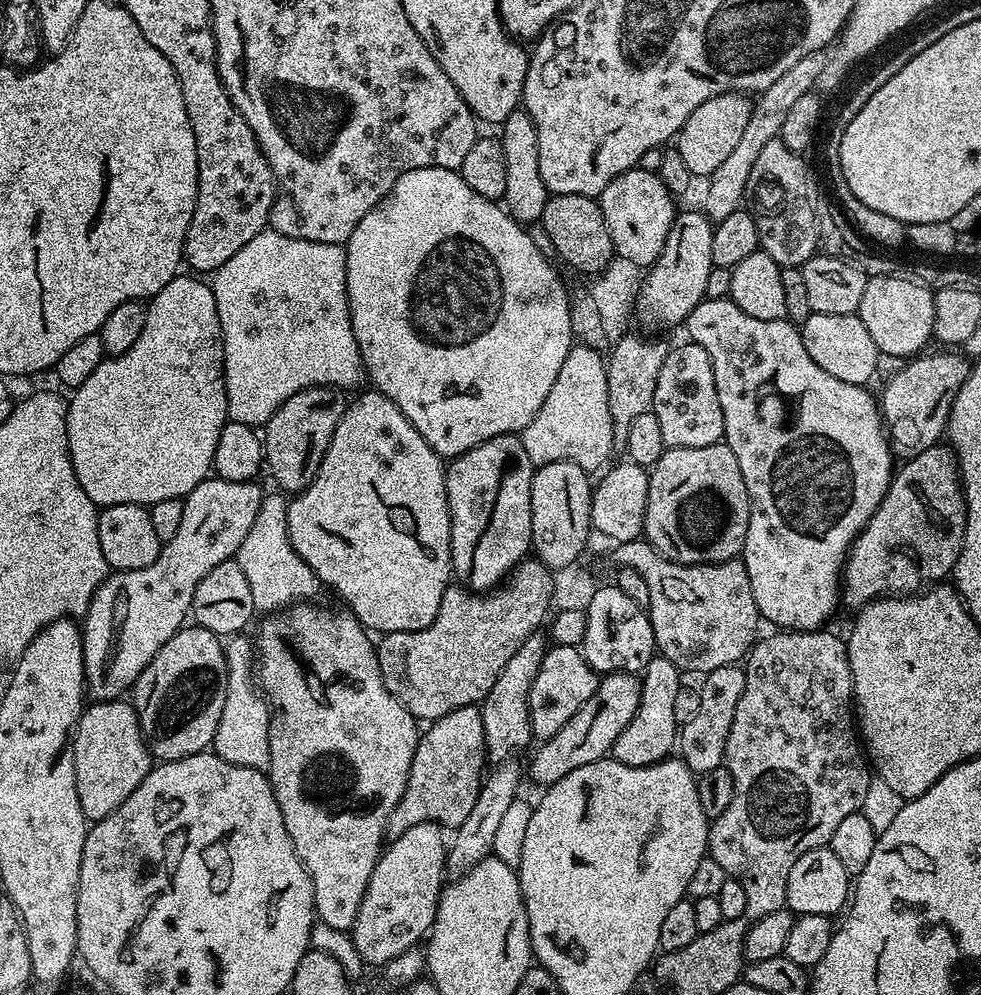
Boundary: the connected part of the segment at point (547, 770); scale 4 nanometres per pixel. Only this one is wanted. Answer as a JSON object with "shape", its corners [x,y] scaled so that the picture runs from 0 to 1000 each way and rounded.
{"shape":[[[622,675],[612,679],[612,688],[598,706],[593,706],[593,714],[589,714],[589,718],[585,718],[565,742],[549,749],[550,753],[542,764],[542,780],[550,790],[569,786],[569,782],[577,782],[581,774],[617,763],[623,757],[630,738],[638,734],[642,722],[646,722],[646,714],[650,714],[652,685],[653,680],[643,675]]]}

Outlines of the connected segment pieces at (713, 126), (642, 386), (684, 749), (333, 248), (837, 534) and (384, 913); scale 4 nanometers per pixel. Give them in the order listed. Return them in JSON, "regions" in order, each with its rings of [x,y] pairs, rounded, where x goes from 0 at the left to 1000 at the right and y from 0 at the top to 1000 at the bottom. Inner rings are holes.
{"regions":[[[[741,92],[735,96],[724,98],[699,119],[687,141],[691,155],[695,155],[695,163],[705,173],[706,178],[721,179],[726,172],[743,157],[744,151],[752,147],[752,139],[756,139],[756,131],[760,131],[760,123],[765,123],[768,102],[761,95],[752,92]]],[[[636,338],[623,347],[618,358],[620,372],[620,403],[622,404],[622,424],[624,425],[625,451],[635,451],[638,435],[641,434],[646,420],[659,416],[665,408],[667,388],[671,388],[671,372],[683,353],[682,347],[672,346],[669,342],[660,342],[656,338]]],[[[753,666],[741,667],[740,669],[732,669],[732,673],[728,673],[727,675],[721,676],[717,680],[718,688],[714,691],[714,709],[709,712],[709,717],[706,718],[705,721],[702,722],[701,725],[696,725],[695,731],[691,736],[691,760],[692,763],[696,764],[697,769],[707,777],[716,777],[720,774],[728,774],[729,772],[735,771],[738,767],[738,755],[740,754],[740,742],[744,738],[744,726],[748,726],[748,714],[752,714],[752,702],[756,697],[756,689],[758,688],[758,673],[757,670]]],[[[270,231],[259,235],[234,263],[215,274],[214,284],[228,337],[228,383],[233,422],[268,428],[292,400],[300,400],[300,396],[308,392],[366,391],[366,386],[372,385],[369,356],[357,324],[352,246],[301,241],[292,239],[292,235]]],[[[719,299],[702,316],[699,323],[701,330],[700,341],[706,346],[716,348],[720,356],[724,356],[724,364],[728,372],[728,388],[732,392],[732,404],[736,404],[736,420],[738,421],[737,445],[752,460],[752,472],[756,472],[756,480],[760,484],[760,492],[765,501],[765,529],[760,533],[760,545],[756,556],[756,566],[760,577],[765,581],[765,593],[769,597],[769,605],[773,609],[776,620],[783,623],[795,633],[805,635],[831,635],[839,632],[840,627],[848,619],[848,614],[858,603],[858,576],[860,565],[864,561],[864,554],[875,537],[887,525],[891,513],[899,505],[903,492],[907,488],[911,477],[911,459],[909,448],[905,444],[905,436],[901,428],[901,420],[897,416],[897,407],[892,397],[888,398],[886,392],[879,386],[867,386],[842,376],[826,356],[822,356],[822,348],[815,339],[814,329],[808,323],[778,322],[765,320],[751,308],[745,299],[724,302]]],[[[426,826],[426,830],[418,830],[414,838],[399,845],[388,855],[387,864],[381,870],[381,878],[373,890],[373,898],[369,903],[369,911],[358,931],[357,940],[364,952],[365,959],[372,970],[390,971],[406,963],[411,957],[419,957],[424,948],[431,946],[440,936],[440,928],[446,915],[450,895],[455,887],[455,836],[448,828]]]]}

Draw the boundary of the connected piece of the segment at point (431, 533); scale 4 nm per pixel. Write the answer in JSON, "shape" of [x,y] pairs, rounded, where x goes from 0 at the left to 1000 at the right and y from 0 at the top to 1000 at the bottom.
{"shape":[[[382,392],[368,393],[363,403],[356,405],[351,411],[349,420],[340,432],[340,440],[336,440],[336,448],[328,460],[328,468],[324,468],[324,476],[320,484],[310,493],[301,495],[294,503],[294,536],[296,545],[302,556],[320,573],[331,592],[339,591],[352,603],[354,614],[358,615],[372,631],[383,637],[393,635],[421,635],[430,633],[442,625],[446,617],[446,609],[451,609],[451,597],[455,597],[457,588],[462,586],[461,550],[459,549],[459,513],[455,501],[454,463],[430,440],[430,436],[416,422],[415,414],[411,414],[393,396]]]}

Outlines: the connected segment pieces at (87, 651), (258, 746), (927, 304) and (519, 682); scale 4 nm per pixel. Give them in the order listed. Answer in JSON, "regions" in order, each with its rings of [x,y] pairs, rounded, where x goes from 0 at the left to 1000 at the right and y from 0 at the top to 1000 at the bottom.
{"regions":[[[[213,480],[206,483],[198,488],[192,498],[187,499],[186,529],[181,529],[181,537],[177,537],[173,545],[165,548],[159,564],[141,573],[115,574],[102,586],[84,620],[88,695],[95,705],[125,701],[126,694],[129,691],[131,694],[145,673],[149,673],[153,661],[157,661],[163,650],[173,645],[173,641],[177,641],[177,637],[189,630],[196,613],[198,593],[202,593],[202,585],[206,585],[206,581],[210,581],[210,577],[214,577],[218,569],[238,562],[250,544],[251,537],[256,535],[271,497],[270,491],[265,491],[263,487],[264,485],[256,482],[234,484]]],[[[242,637],[231,644],[228,656],[232,661],[232,688],[226,722],[214,752],[221,760],[239,770],[272,773],[275,769],[275,726],[273,705],[259,682],[259,647],[252,638]]],[[[886,277],[883,292],[875,315],[879,328],[891,340],[891,348],[902,359],[922,358],[930,360],[941,355],[946,341],[951,341],[950,325],[954,319],[954,298],[951,290],[924,283],[924,279]]],[[[547,637],[536,641],[532,649],[528,649],[528,657],[512,669],[512,677],[504,684],[504,689],[493,698],[488,709],[491,718],[491,734],[493,735],[493,755],[503,769],[521,764],[538,747],[543,747],[542,731],[538,726],[538,698],[540,689],[544,687],[544,677],[548,677],[548,669],[552,669],[552,661],[557,654],[554,638]]]]}

